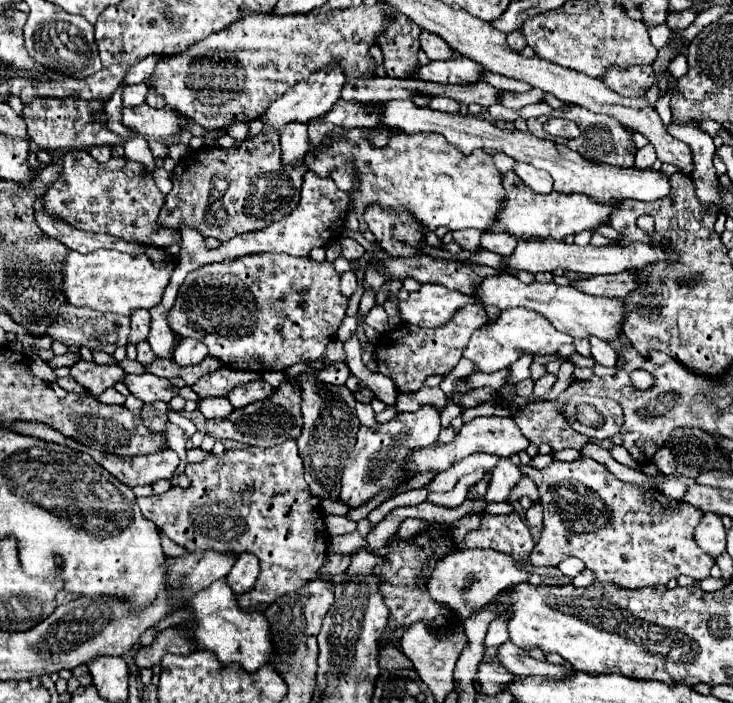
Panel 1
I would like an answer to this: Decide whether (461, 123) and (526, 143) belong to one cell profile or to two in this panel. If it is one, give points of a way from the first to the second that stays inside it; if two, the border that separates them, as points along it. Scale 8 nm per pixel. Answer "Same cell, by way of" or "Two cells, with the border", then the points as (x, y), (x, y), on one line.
Same cell, by way of (494, 133)

